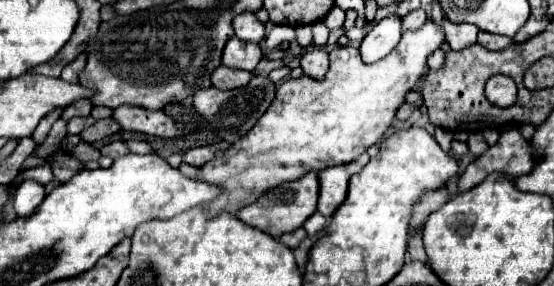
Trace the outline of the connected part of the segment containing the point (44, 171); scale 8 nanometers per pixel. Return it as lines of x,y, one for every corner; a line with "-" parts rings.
44,163
42,166
38,166
25,171
20,171
16,180
19,183
27,179
38,180
38,182
46,185
54,179
52,169
48,163

